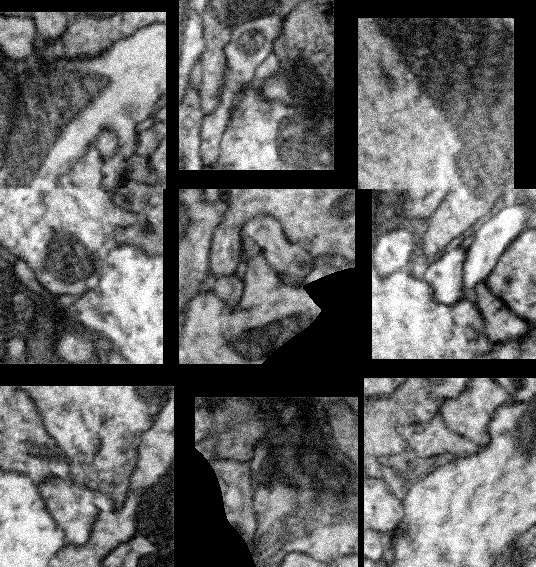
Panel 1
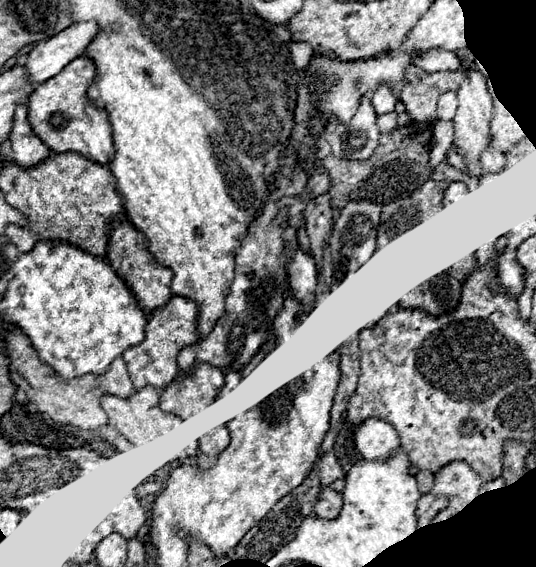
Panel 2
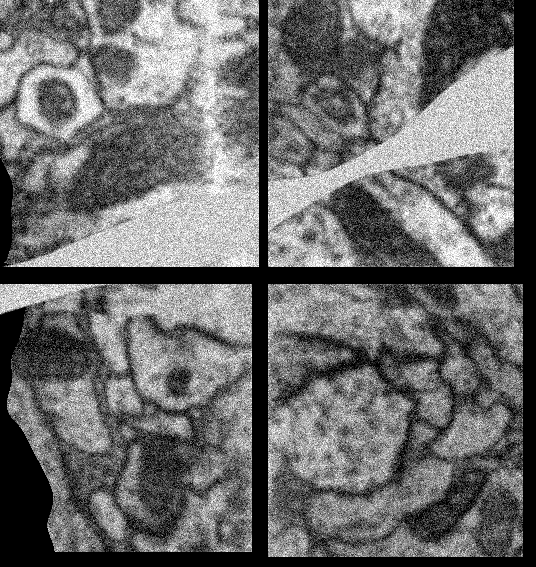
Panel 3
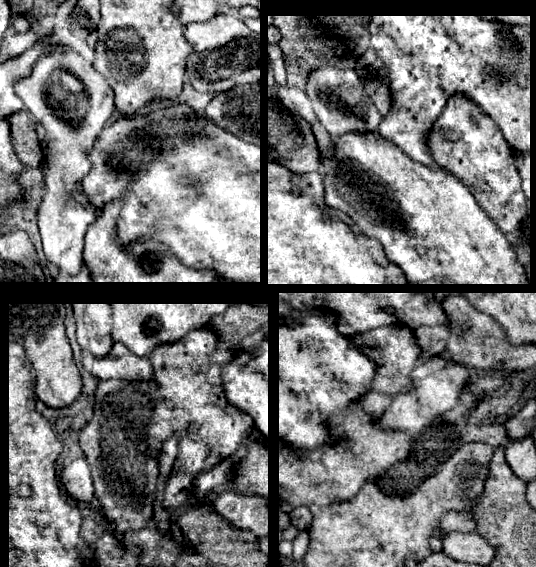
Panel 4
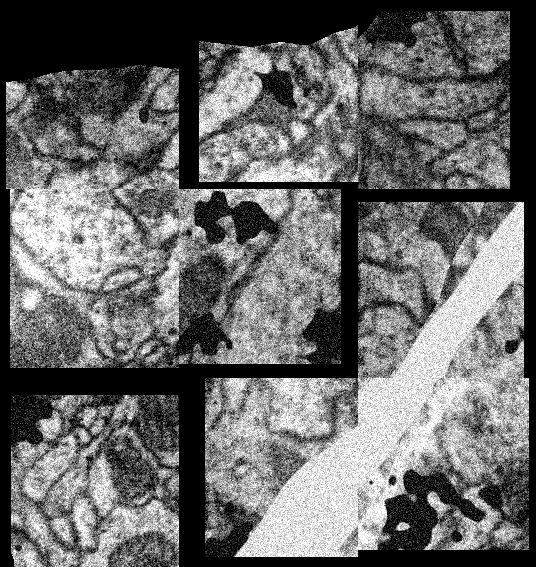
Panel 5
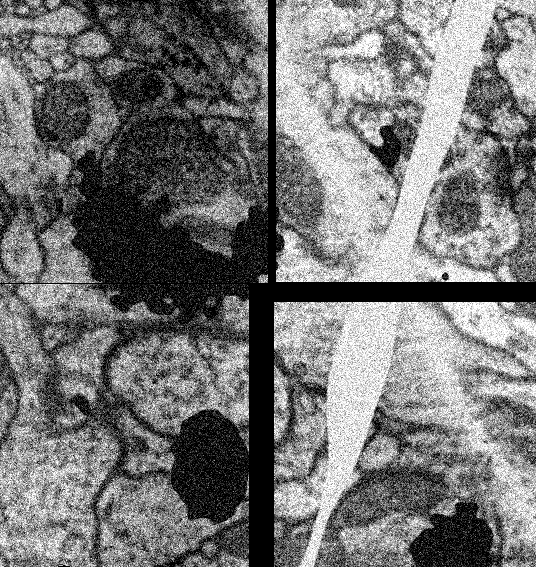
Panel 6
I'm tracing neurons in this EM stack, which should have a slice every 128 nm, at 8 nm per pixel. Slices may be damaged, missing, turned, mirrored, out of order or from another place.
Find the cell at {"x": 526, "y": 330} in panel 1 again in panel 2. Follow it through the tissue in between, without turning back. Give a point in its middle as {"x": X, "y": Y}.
{"x": 28, "y": 152}

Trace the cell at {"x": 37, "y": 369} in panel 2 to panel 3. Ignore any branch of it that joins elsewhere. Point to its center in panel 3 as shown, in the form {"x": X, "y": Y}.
{"x": 426, "y": 481}

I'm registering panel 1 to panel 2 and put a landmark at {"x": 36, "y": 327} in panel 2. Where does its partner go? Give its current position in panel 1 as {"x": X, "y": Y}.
{"x": 124, "y": 324}

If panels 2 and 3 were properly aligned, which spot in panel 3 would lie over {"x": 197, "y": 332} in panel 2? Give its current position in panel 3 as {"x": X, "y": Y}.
{"x": 425, "y": 341}

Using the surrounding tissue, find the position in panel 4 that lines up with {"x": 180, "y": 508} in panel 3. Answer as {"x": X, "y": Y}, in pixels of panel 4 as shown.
{"x": 147, "y": 453}

